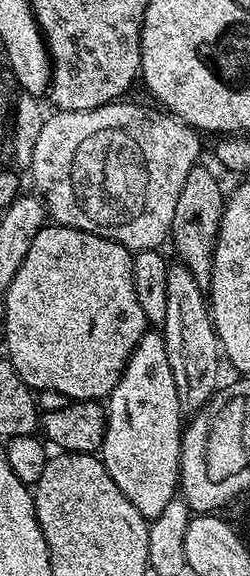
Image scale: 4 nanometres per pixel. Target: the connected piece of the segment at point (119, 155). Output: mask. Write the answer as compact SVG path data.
M130 99L112 101L110 105L95 107L91 111L53 111L46 116L43 127L39 131L39 139L35 143L33 158L28 167L28 172L33 173L33 185L42 201L45 203L48 216L56 224L66 225L79 231L87 231L91 235L99 235L103 239L118 241L124 249L130 251L140 251L143 249L160 250L161 244L170 240L169 228L175 219L175 203L179 199L179 191L183 191L185 177L193 166L198 164L201 153L201 141L198 130L189 128L185 122L172 116L160 108L152 107L148 109L145 105L135 105Z

